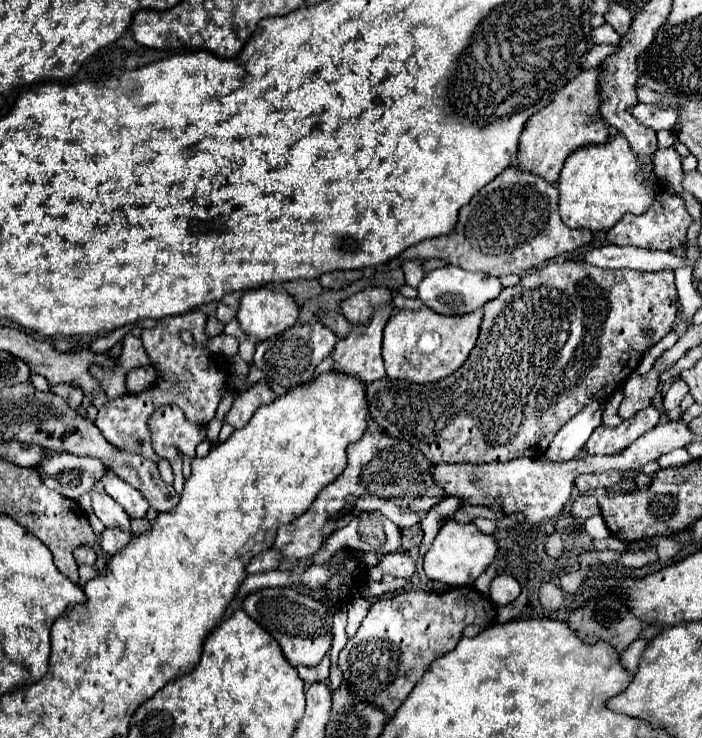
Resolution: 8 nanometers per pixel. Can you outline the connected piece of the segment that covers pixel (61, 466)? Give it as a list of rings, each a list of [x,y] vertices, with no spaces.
[[[54,453],[46,457],[38,469],[46,487],[70,499],[78,499],[82,493],[92,491],[94,481],[100,481],[106,473],[100,459],[76,457],[70,453]]]

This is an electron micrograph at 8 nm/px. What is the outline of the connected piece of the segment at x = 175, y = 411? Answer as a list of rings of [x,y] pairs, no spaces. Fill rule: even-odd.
[[[164,405],[148,419],[152,449],[166,461],[174,471],[174,489],[182,493],[182,459],[196,457],[196,445],[206,439],[206,427],[188,423],[180,407]]]

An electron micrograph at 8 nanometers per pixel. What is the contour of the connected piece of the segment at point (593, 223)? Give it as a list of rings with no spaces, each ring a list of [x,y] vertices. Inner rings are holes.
[[[618,133],[602,145],[586,145],[570,153],[558,179],[558,191],[562,221],[572,229],[584,227],[590,231],[608,231],[626,213],[640,215],[654,201],[654,187],[646,183],[636,155]]]

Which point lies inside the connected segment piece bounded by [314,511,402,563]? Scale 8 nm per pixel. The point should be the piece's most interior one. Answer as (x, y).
(370, 531)

